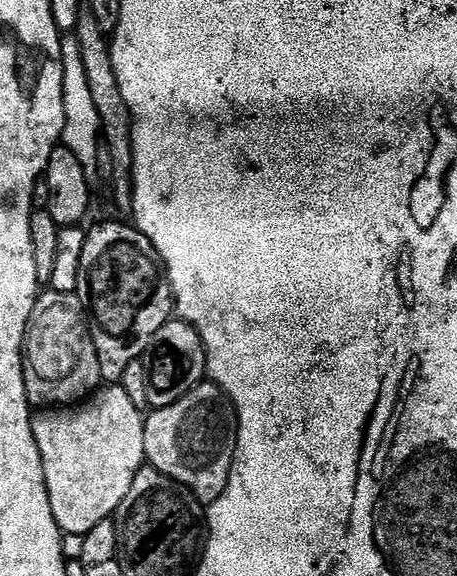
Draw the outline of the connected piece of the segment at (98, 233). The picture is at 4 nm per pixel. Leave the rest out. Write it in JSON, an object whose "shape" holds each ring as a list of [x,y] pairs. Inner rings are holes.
{"shape":[[[121,222],[125,224],[97,224],[91,227],[85,234],[85,245],[83,246],[83,262],[79,262],[79,286],[77,292],[83,297],[83,303],[89,318],[89,323],[93,330],[93,341],[95,342],[95,350],[99,354],[99,370],[101,371],[102,381],[119,382],[123,378],[123,374],[127,370],[127,366],[131,366],[131,362],[142,359],[145,351],[151,346],[151,338],[155,338],[155,334],[159,334],[159,330],[169,321],[175,312],[175,301],[173,299],[173,287],[169,281],[169,274],[165,271],[165,265],[161,263],[161,256],[155,250],[153,243],[140,232],[136,226],[129,222]]]}

